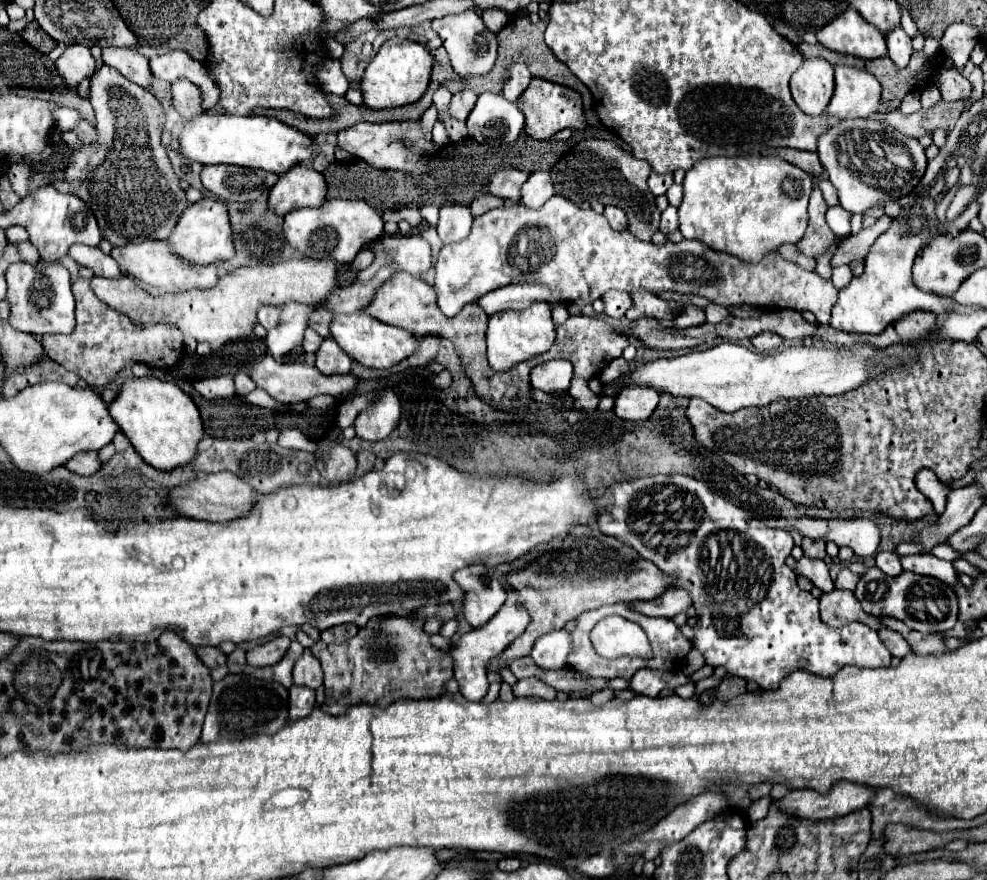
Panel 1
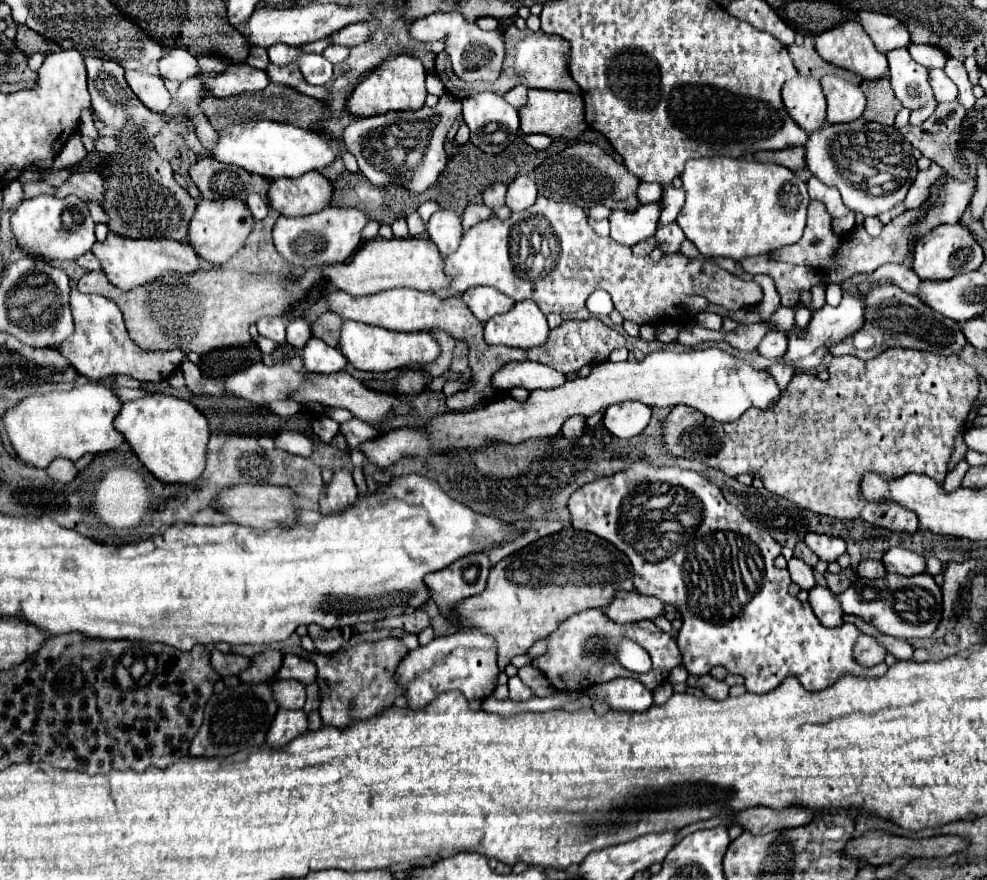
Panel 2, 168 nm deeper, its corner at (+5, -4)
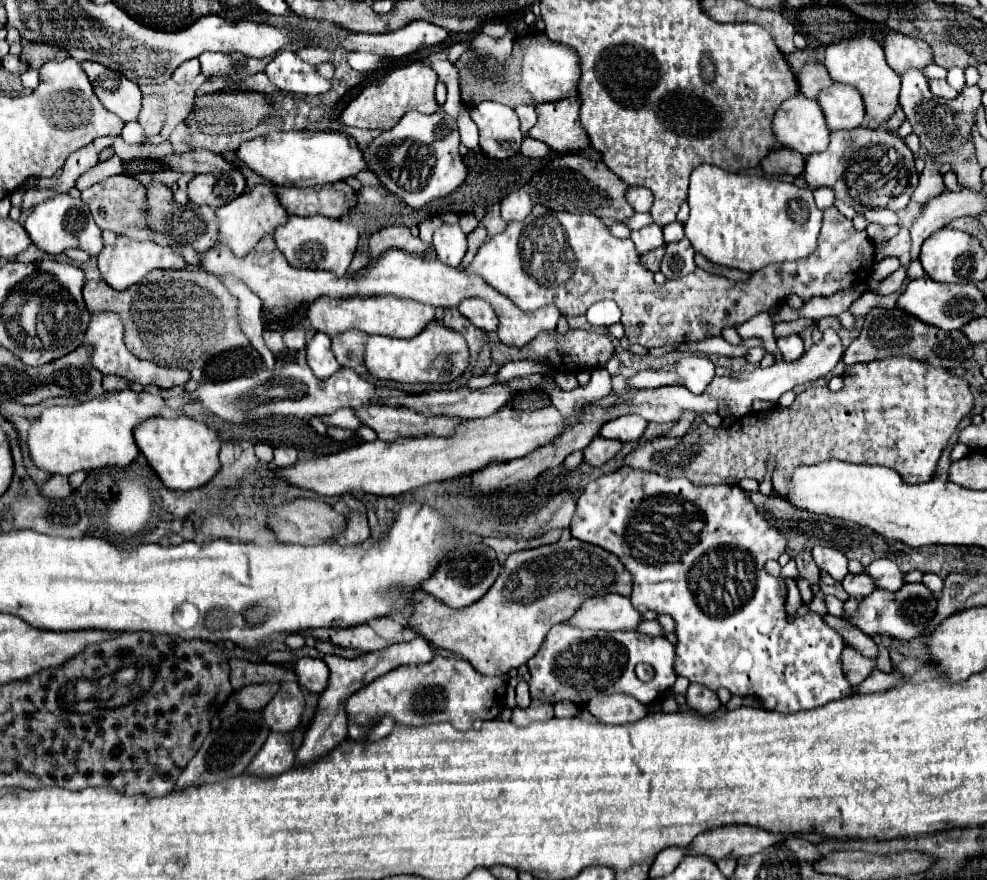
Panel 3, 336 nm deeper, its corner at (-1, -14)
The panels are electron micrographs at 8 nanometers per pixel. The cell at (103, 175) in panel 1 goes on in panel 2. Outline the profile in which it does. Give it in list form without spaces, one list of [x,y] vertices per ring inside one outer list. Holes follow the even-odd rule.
[[[84,57],[84,65],[94,113],[104,125],[118,129],[120,139],[118,153],[114,153],[114,159],[102,171],[106,177],[104,211],[110,217],[110,231],[132,239],[174,239],[186,243],[190,217],[198,203],[174,181],[170,163],[152,147],[152,137],[166,123],[166,115],[152,113],[138,101],[124,79],[124,69],[116,61]]]

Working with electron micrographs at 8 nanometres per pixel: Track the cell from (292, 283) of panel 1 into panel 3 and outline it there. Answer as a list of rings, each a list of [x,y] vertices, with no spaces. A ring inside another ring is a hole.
[[[202,269],[152,271],[130,289],[116,291],[106,281],[86,281],[84,301],[88,311],[116,311],[124,321],[126,347],[140,359],[164,367],[204,367],[208,357],[234,347],[250,345],[240,329],[238,299],[222,281]]]

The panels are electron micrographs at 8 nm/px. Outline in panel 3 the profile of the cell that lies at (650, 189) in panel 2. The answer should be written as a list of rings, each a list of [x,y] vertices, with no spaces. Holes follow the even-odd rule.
[[[630,187],[626,193],[626,199],[634,207],[634,211],[638,211],[638,213],[648,213],[654,203],[652,191],[648,191],[644,187]]]

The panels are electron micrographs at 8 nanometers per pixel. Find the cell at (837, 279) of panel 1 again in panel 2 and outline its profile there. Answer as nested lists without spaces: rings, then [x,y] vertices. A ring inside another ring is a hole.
[[[828,283],[826,287],[826,303],[828,305],[838,305],[838,301],[842,299],[842,287],[836,283]]]

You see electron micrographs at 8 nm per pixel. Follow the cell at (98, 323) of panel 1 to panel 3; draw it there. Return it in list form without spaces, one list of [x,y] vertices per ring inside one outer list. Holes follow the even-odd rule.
[[[92,313],[86,335],[84,335],[84,343],[88,345],[90,351],[90,363],[94,369],[98,369],[102,375],[116,375],[122,377],[126,381],[132,383],[140,383],[140,385],[156,385],[160,389],[170,389],[176,385],[184,385],[190,379],[190,371],[186,369],[172,369],[172,367],[160,367],[152,361],[142,361],[136,355],[132,355],[126,345],[124,345],[124,325],[118,313]]]

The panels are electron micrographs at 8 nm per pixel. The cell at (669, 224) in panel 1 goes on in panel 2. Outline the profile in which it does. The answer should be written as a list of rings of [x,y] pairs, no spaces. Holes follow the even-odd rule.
[[[670,223],[670,225],[664,225],[664,227],[658,227],[656,231],[656,241],[658,241],[658,247],[662,249],[664,255],[670,255],[670,253],[678,253],[680,251],[680,245],[684,243],[684,233],[682,229],[676,225],[676,223]]]

